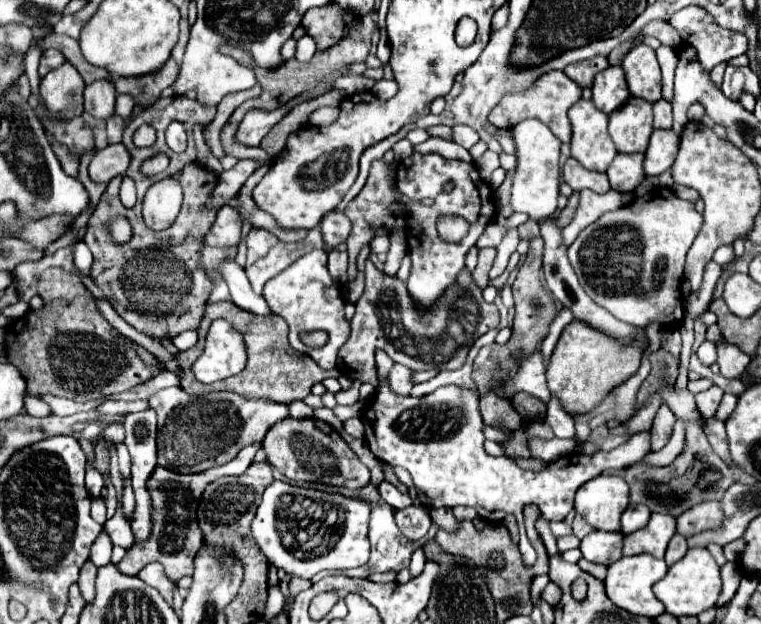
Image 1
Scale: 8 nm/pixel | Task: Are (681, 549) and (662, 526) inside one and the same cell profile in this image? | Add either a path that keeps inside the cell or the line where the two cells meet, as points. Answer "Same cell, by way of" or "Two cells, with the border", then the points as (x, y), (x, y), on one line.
Two cells, with the border (664, 559), (666, 555), (667, 545), (669, 544), (671, 537), (673, 537), (673, 535), (676, 532)

